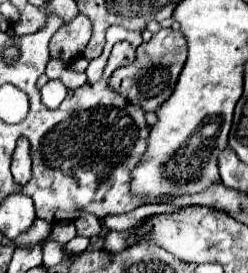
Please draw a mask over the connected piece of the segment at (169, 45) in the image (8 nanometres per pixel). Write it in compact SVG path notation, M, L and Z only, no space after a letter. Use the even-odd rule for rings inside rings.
M161 28L149 42L143 42L137 48L137 58L133 64L123 66L113 72L109 78L109 86L117 92L121 92L129 102L139 104L145 112L155 112L161 108L161 104L173 94L177 78L183 70L187 58L187 40L179 30Z

